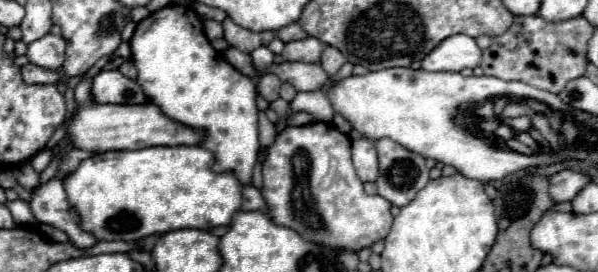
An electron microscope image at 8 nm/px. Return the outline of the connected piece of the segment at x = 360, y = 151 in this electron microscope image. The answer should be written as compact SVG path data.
M369 138L353 140L353 164L357 170L357 176L363 182L377 180L377 150L375 142Z

